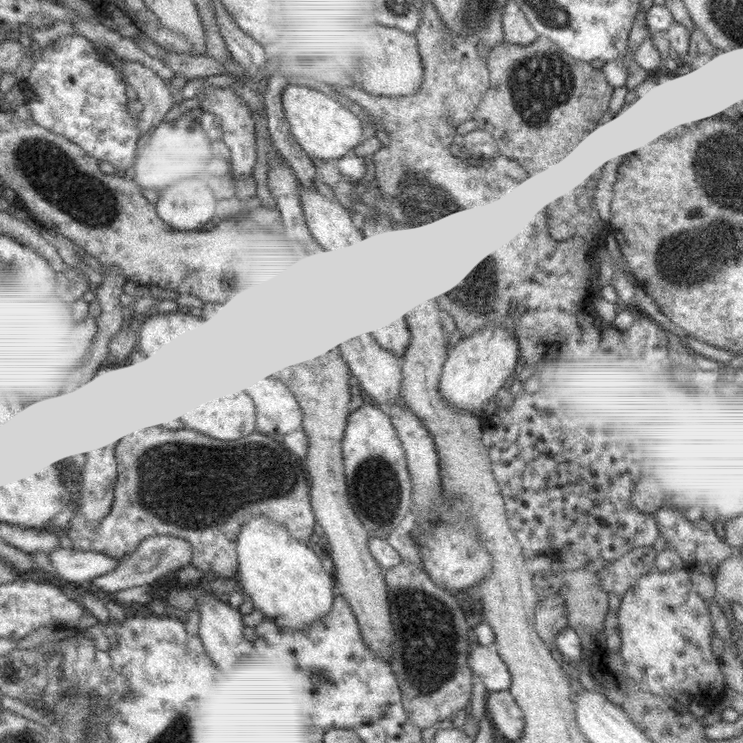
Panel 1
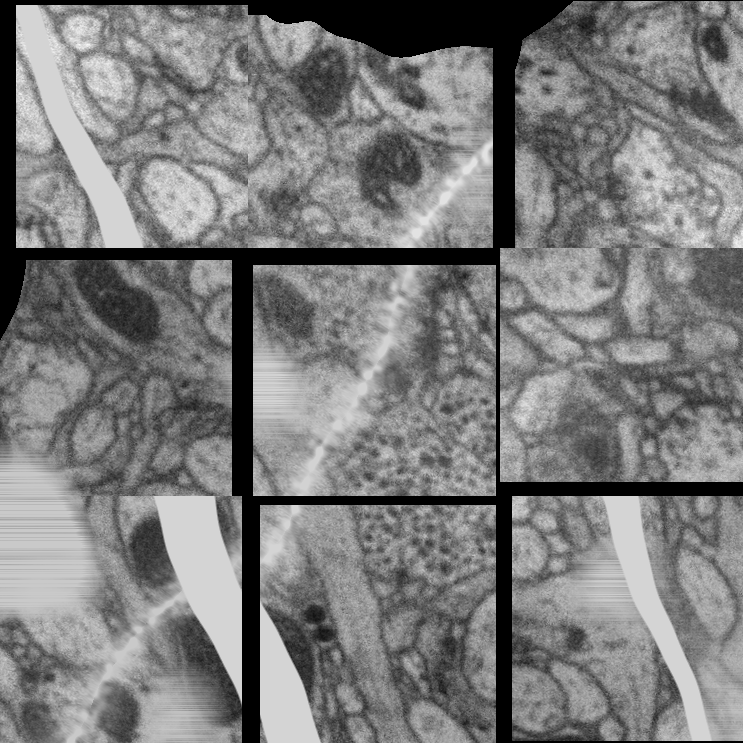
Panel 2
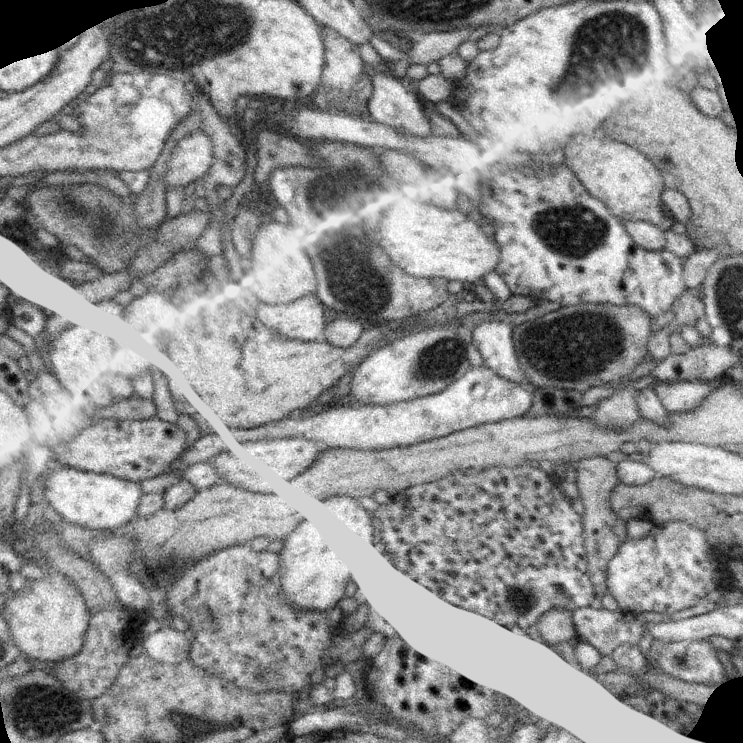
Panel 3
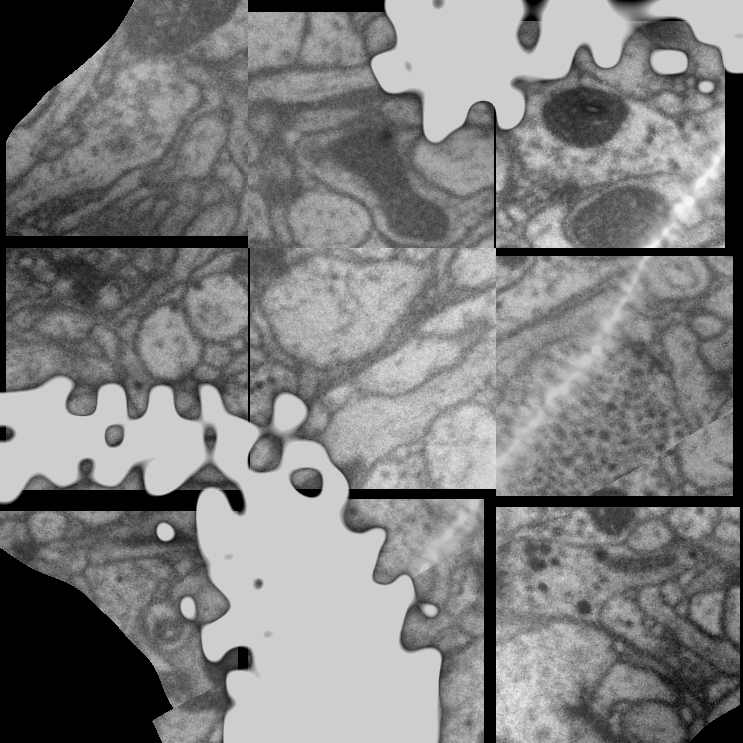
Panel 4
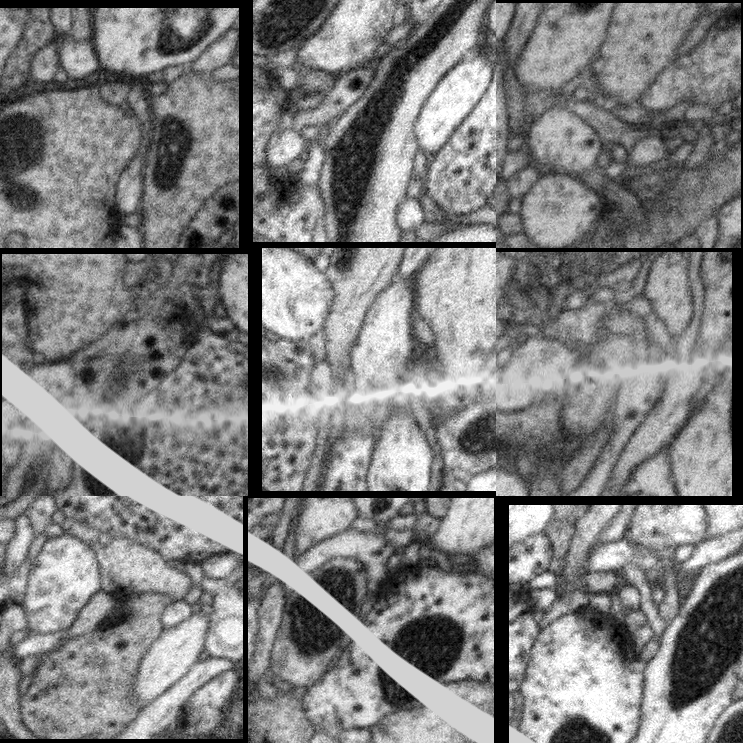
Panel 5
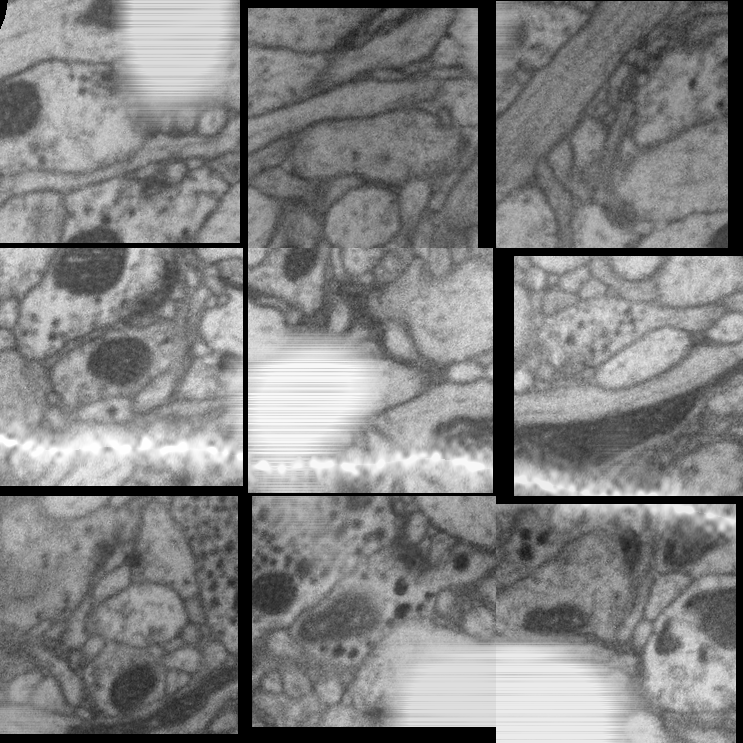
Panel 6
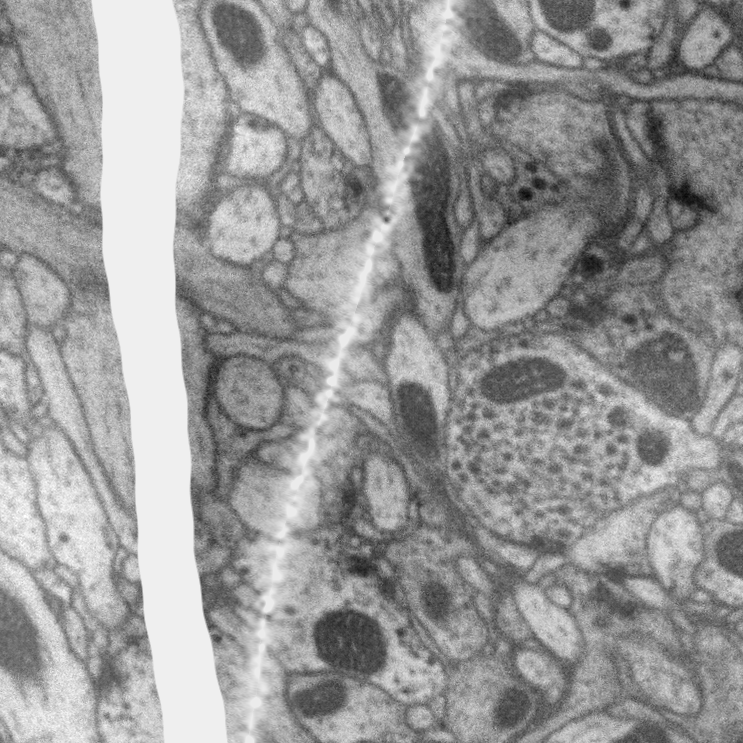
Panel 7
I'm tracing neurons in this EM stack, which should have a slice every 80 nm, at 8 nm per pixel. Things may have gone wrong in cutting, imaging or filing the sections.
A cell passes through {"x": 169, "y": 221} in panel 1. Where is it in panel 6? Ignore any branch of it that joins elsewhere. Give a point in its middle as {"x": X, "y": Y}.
{"x": 523, "y": 230}

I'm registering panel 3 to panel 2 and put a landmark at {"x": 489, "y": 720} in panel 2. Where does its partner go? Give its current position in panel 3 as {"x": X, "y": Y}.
{"x": 722, "y": 519}

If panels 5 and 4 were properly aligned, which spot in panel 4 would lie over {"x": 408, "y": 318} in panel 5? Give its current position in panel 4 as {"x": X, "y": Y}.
{"x": 396, "y": 350}

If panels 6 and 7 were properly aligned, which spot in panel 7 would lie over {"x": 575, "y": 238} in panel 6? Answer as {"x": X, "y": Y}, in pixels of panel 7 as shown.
{"x": 247, "y": 177}

